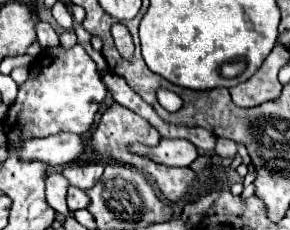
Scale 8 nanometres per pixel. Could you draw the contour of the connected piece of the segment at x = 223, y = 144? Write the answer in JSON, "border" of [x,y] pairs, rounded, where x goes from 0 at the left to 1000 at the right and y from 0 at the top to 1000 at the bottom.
{"border":[[[752,604],[738,657],[745,657],[766,691],[786,683],[786,674],[814,674],[814,622],[793,613],[793,604]]]}

